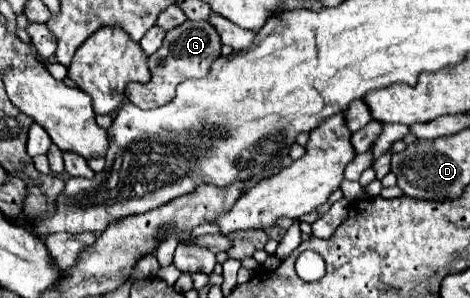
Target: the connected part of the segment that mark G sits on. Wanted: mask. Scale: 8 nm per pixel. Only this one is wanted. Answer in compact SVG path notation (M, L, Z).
M184 21L180 27L168 31L164 37L164 45L152 57L148 57L150 75L152 75L150 83L148 85L134 83L126 87L130 103L134 103L140 109L154 109L172 101L172 97L176 95L176 85L180 81L190 77L206 77L208 69L212 67L212 61L220 57L220 49L222 49L222 41L216 29L208 25L208 21Z

